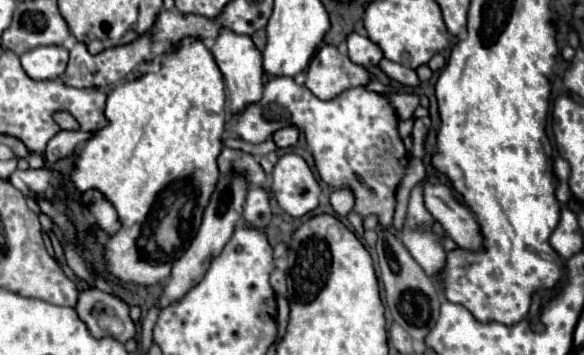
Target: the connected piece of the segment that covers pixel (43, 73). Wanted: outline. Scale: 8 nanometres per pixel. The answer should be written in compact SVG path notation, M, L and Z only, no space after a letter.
M37 46L21 54L21 66L33 80L59 78L69 62L69 50L65 46Z

